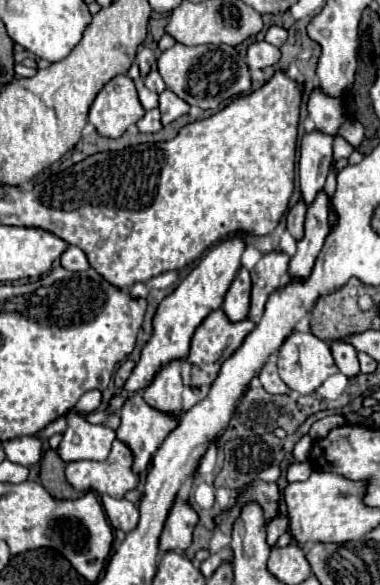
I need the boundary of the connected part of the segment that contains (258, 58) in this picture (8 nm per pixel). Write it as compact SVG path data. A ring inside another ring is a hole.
M256 41L248 47L248 67L250 67L250 71L276 65L278 61L280 61L280 49L266 43L266 41Z

